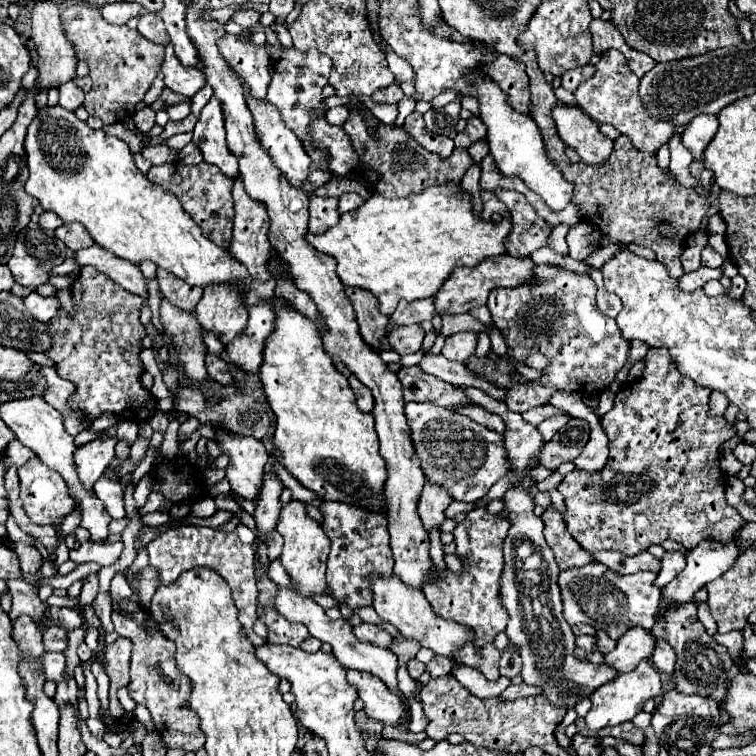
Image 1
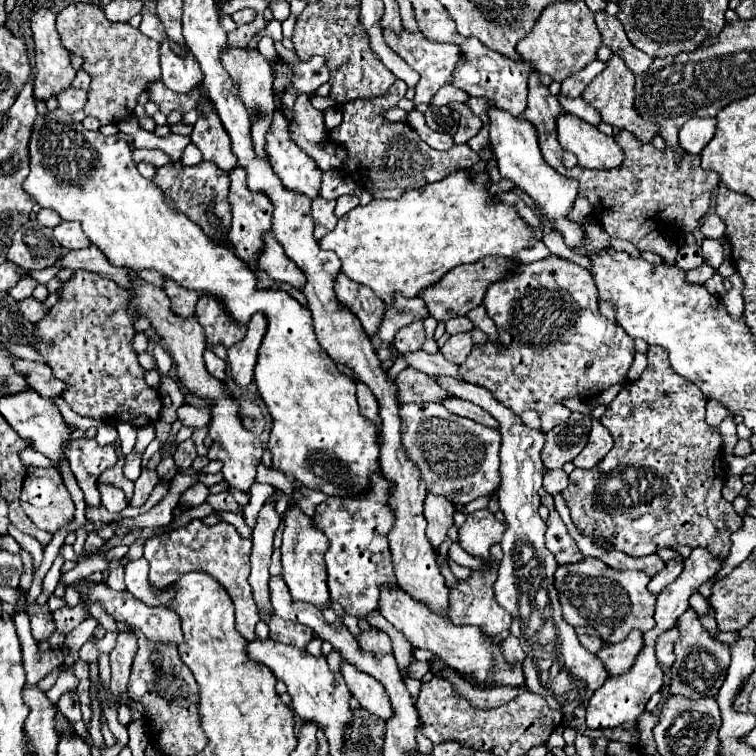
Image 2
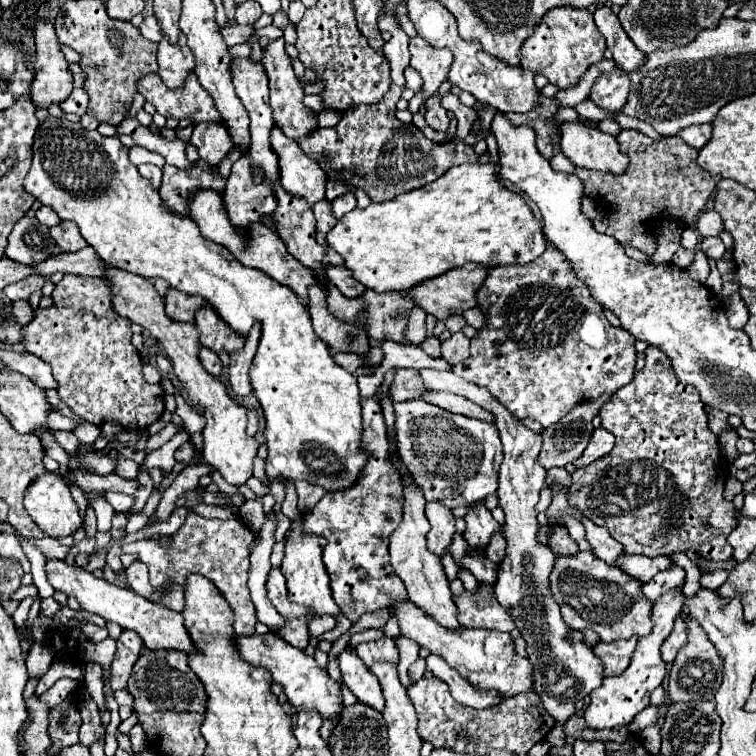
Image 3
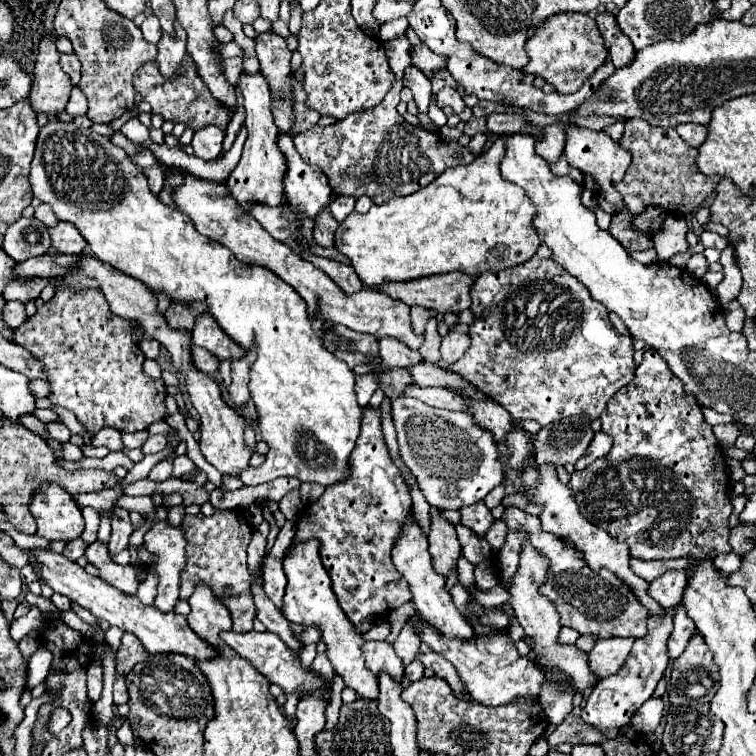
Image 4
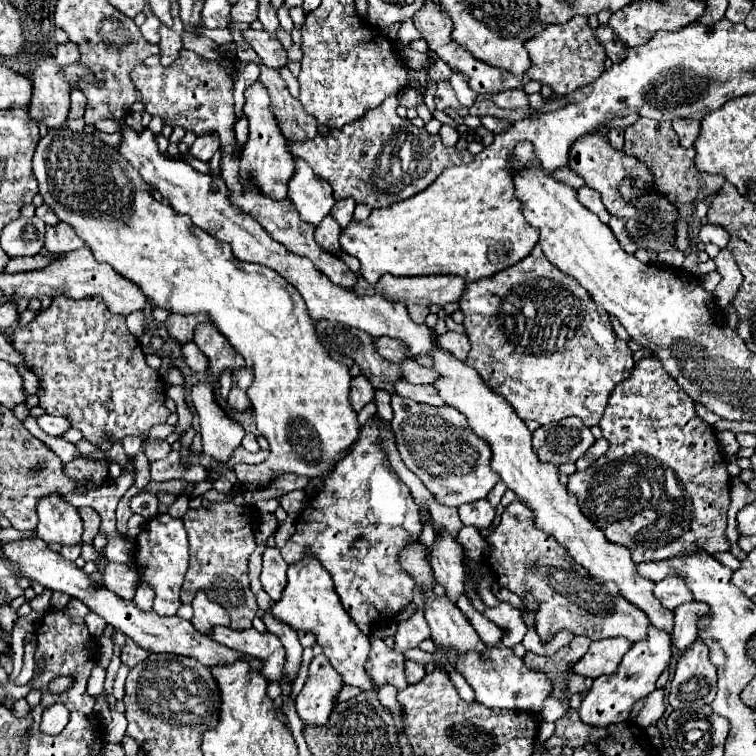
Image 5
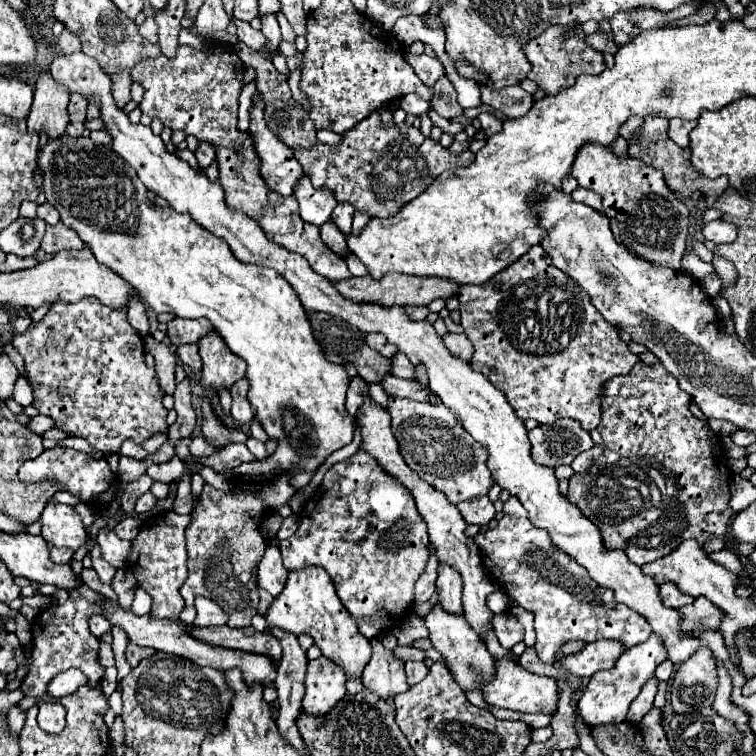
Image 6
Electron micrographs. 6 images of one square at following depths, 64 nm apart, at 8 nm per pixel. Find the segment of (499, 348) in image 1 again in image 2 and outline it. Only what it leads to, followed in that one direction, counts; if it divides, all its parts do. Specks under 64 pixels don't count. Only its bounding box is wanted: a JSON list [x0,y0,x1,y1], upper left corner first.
[466,306,498,342]

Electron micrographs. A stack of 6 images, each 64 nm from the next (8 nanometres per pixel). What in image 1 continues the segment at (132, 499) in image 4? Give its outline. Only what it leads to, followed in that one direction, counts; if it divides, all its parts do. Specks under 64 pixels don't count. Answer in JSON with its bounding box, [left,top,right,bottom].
[94,478,126,518]

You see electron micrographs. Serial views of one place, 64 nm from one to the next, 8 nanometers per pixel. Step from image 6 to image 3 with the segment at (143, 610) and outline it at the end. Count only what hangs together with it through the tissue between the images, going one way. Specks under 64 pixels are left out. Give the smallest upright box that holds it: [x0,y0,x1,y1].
[123,514,256,636]

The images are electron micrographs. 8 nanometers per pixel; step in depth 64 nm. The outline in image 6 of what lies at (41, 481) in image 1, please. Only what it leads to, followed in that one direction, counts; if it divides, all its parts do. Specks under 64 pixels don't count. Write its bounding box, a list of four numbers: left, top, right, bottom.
[40,504,88,550]

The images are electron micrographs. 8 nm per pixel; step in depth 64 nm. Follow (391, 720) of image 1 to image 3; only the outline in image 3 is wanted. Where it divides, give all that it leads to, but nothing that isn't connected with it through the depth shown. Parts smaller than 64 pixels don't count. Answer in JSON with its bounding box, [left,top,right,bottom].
[336,646,384,710]

